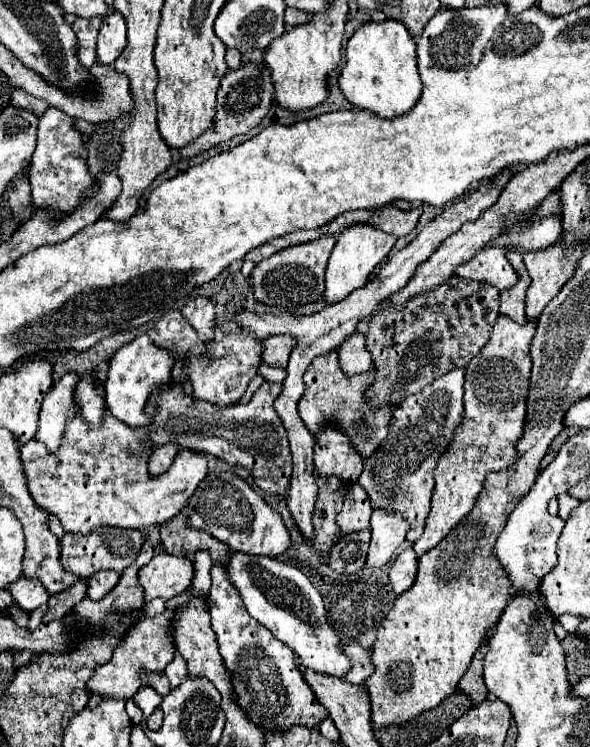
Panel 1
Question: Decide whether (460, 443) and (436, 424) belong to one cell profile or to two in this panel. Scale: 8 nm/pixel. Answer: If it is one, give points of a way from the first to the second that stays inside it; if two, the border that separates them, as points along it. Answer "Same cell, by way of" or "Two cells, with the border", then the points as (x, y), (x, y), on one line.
Two cells, with the border (434, 473), (437, 461), (445, 454), (453, 433), (461, 425), (464, 411), (464, 396)

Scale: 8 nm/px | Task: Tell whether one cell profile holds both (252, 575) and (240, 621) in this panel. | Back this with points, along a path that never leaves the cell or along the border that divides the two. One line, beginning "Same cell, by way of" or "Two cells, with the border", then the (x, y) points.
Two cells, with the border (225, 567), (231, 581), (236, 585), (237, 591), (241, 594), (241, 599), (249, 615), (269, 629), (288, 648)

